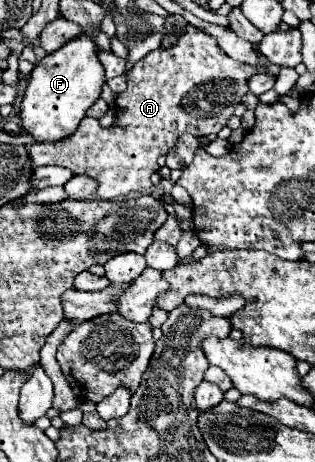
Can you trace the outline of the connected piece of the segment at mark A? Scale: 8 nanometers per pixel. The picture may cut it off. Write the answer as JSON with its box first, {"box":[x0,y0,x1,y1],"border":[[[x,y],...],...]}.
{"box":[28,26,262,200],"border":[[[186,26],[186,32],[178,38],[178,42],[172,48],[164,48],[158,52],[150,52],[142,62],[138,62],[127,75],[127,88],[116,96],[116,122],[110,128],[102,128],[98,120],[84,118],[80,122],[80,128],[62,142],[56,144],[32,144],[28,154],[32,156],[32,162],[38,166],[64,166],[74,170],[76,174],[86,174],[98,180],[98,198],[102,200],[116,200],[120,196],[126,196],[130,192],[148,190],[152,186],[150,176],[158,170],[156,160],[166,154],[180,134],[192,134],[192,136],[208,136],[218,134],[228,118],[234,114],[234,108],[240,104],[242,96],[248,92],[248,76],[262,72],[260,68],[252,68],[248,64],[236,62],[230,56],[226,56],[216,40],[194,26]]]}

